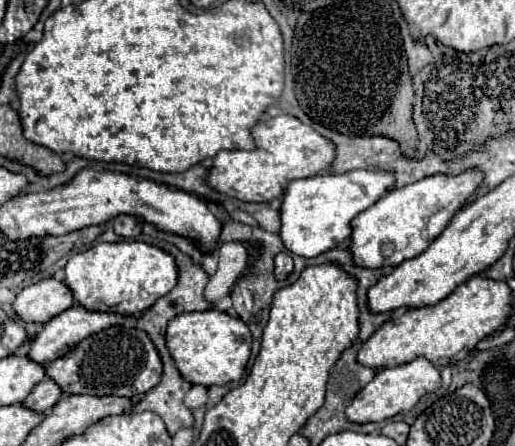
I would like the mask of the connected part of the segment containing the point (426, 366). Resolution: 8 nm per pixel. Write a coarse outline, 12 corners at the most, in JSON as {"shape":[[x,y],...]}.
{"shape":[[426,358],[380,370],[346,408],[380,422],[440,388]]}

